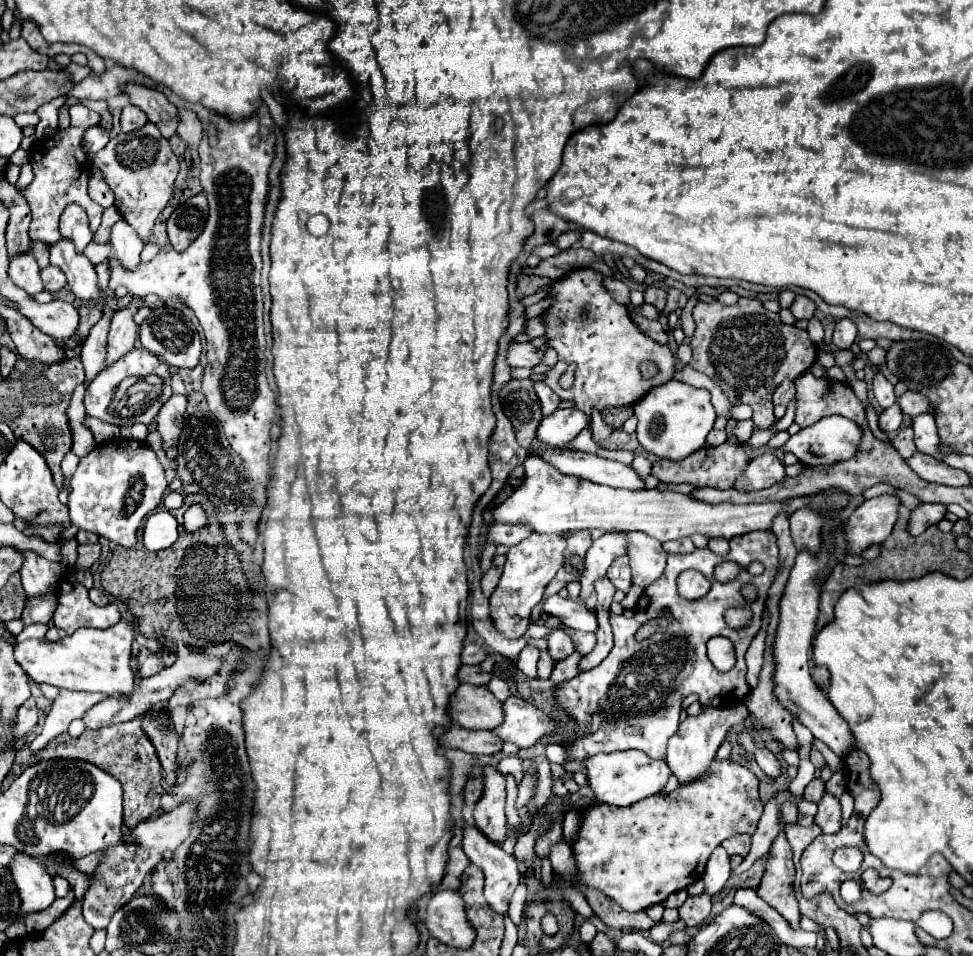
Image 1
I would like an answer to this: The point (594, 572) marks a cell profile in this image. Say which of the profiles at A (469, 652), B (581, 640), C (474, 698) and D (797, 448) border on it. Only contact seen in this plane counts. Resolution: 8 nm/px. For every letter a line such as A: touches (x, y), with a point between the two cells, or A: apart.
A: apart
B: apart
C: apart
D: apart

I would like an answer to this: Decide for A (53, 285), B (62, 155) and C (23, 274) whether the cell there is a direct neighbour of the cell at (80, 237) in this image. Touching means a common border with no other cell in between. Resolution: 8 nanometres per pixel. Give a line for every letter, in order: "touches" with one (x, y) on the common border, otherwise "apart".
A: apart
B: touches (82, 208)
C: apart

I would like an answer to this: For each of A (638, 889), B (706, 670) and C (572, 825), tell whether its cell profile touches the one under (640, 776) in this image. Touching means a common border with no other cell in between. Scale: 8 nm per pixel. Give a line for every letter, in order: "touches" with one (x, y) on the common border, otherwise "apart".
A: touches (631, 804)
B: touches (622, 750)
C: apart

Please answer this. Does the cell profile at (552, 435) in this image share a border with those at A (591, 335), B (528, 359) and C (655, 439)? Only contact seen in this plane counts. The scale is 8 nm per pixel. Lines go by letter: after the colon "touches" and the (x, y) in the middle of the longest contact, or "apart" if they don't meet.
A: touches (582, 411)
B: apart
C: apart

